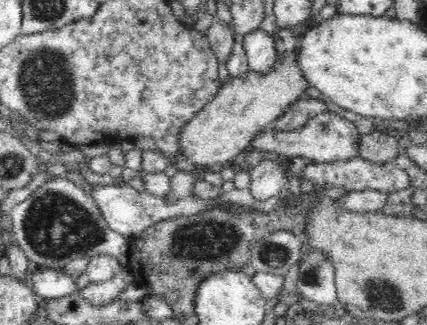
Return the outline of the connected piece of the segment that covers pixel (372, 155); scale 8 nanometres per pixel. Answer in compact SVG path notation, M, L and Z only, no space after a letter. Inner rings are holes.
M371 130L358 140L358 155L379 164L395 161L400 154L397 141L397 138L380 130Z

